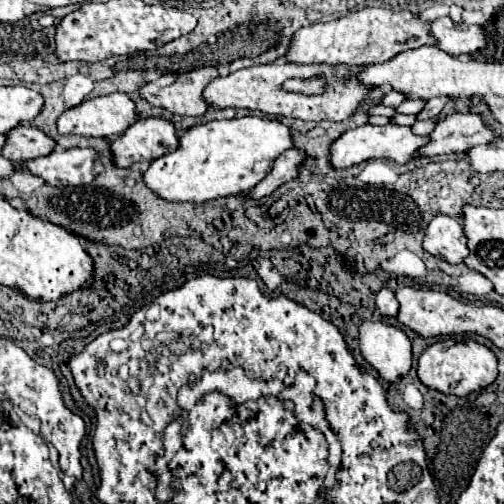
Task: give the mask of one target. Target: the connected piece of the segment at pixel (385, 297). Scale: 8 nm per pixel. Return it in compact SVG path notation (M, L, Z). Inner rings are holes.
M381 289L381 291L377 293L375 305L377 305L377 311L379 311L383 317L395 317L395 315L397 315L397 309L399 309L399 303L395 301L393 291L389 291L389 289Z

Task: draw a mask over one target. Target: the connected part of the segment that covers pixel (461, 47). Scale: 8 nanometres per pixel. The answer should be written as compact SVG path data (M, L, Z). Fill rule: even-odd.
M441 17L429 23L429 33L437 39L437 47L449 55L475 53L485 47L487 37L481 25L455 25L451 17Z

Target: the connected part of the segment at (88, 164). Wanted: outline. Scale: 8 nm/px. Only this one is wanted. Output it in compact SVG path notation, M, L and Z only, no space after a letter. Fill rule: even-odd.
M55 147L49 155L27 159L17 163L19 169L41 177L47 185L53 187L77 187L91 183L93 163L97 153L93 149L61 149Z

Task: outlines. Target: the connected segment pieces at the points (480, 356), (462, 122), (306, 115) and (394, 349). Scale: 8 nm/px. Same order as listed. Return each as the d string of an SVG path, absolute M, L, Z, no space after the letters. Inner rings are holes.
M445 339L439 343L433 343L423 351L423 355L417 361L417 377L421 383L429 389L441 391L445 395L469 395L475 391L481 391L489 387L497 377L497 357L491 349L485 345L475 343L473 339L457 341L457 339Z
M453 113L441 119L427 135L429 143L417 151L419 155L463 153L475 145L487 145L495 139L493 129L487 127L475 113Z
M281 59L267 63L267 65L257 65L241 71L233 71L229 75L215 77L205 89L203 89L203 99L209 107L245 107L245 109L259 109L267 115L281 115L281 117L293 117L293 119L303 119L303 121L345 121L363 101L367 93L373 89L359 89L359 85L347 85L343 81L343 73L347 69L353 69L349 65L287 65ZM315 73L323 73L327 81L327 93L321 93L319 97L303 97L303 93L287 93L279 89L283 81L291 77L313 77Z
M365 321L359 329L359 349L363 359L377 369L379 377L397 385L411 369L409 337L383 321Z

